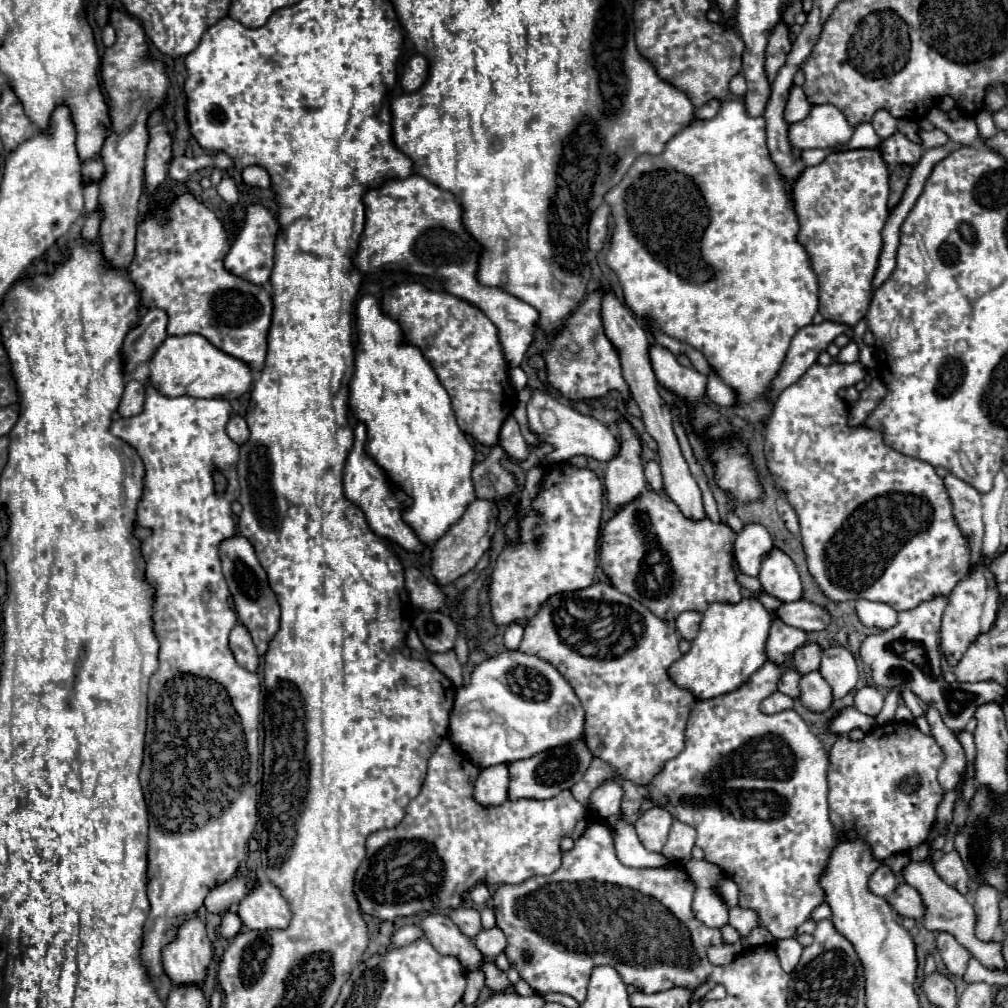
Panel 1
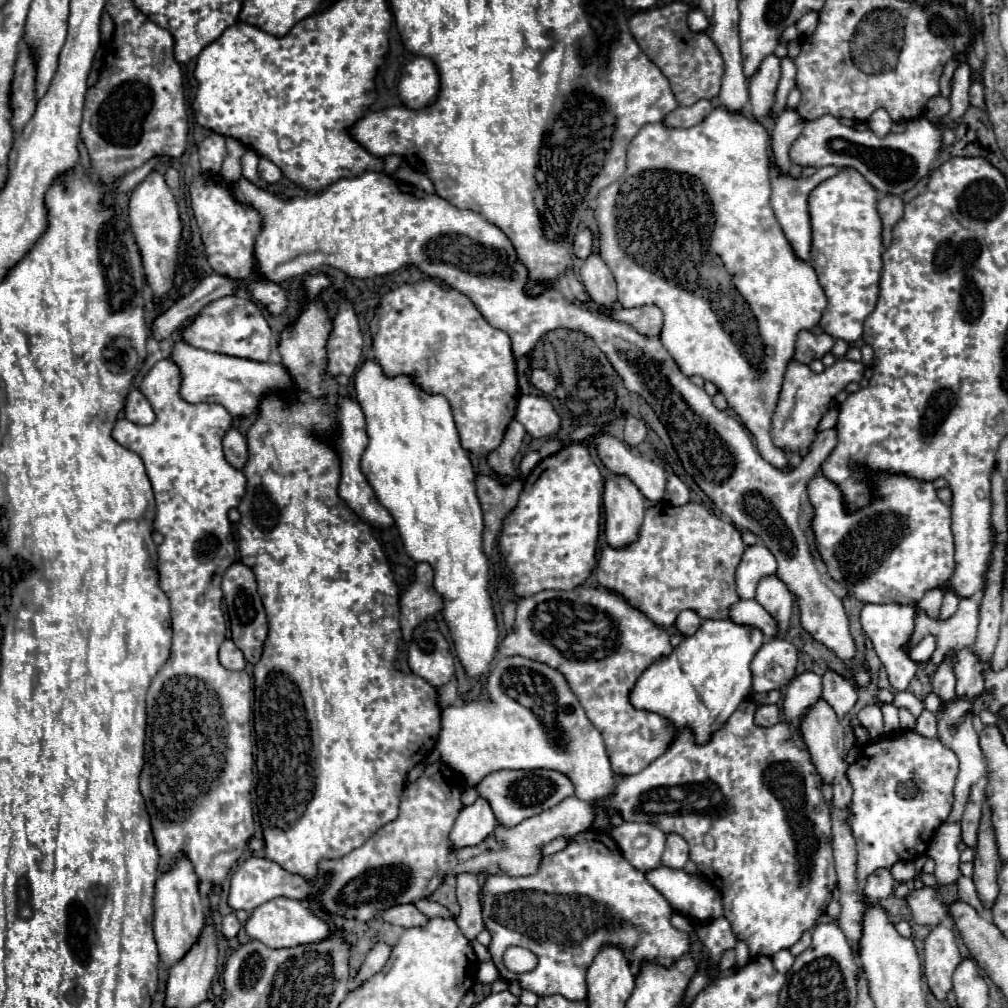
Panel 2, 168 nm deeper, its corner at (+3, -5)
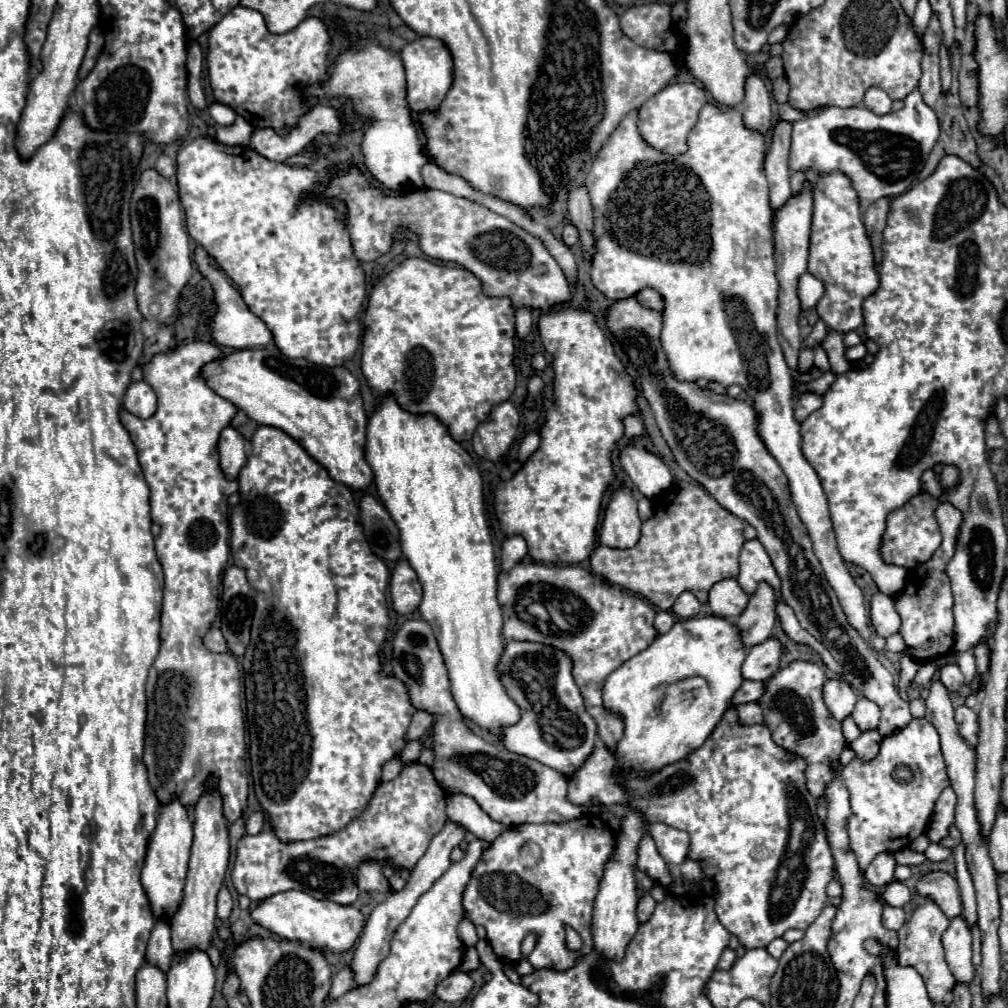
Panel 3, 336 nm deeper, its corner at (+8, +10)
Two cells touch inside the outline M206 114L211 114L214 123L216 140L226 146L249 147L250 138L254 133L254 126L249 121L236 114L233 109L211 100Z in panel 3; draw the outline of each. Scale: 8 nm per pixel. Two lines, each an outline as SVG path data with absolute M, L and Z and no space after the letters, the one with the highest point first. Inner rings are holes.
M211 100L206 114L211 114L211 118L209 118L211 122L224 126L224 128L233 125L234 120L237 119L238 115L235 113L235 111L233 111L233 109L229 108L229 106L218 104L218 102L214 102L214 100Z
M237 115L233 125L227 128L214 124L216 131L216 140L226 146L246 146L249 147L250 138L254 133L254 126L249 121Z

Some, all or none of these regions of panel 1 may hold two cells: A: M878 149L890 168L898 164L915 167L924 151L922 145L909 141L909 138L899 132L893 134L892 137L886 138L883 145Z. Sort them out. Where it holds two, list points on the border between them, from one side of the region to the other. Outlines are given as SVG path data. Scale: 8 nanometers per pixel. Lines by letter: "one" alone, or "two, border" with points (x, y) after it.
A: one

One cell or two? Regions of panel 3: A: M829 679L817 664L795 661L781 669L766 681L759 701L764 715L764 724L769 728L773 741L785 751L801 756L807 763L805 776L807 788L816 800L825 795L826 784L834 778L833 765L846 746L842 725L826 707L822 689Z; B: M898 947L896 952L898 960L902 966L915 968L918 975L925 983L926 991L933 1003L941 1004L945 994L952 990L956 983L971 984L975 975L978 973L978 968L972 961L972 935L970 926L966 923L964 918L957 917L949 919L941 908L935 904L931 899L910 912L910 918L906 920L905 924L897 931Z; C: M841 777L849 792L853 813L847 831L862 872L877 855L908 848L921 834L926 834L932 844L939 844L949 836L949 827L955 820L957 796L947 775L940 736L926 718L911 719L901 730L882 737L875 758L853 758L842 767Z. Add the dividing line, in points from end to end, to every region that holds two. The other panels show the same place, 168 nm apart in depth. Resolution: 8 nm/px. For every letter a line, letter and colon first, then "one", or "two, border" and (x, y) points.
A: one
B: two, border (951, 919), (942, 933), (940, 941), (944, 951), (944, 960), (956, 982)
C: two, border (950, 785), (934, 802), (932, 814), (924, 833)

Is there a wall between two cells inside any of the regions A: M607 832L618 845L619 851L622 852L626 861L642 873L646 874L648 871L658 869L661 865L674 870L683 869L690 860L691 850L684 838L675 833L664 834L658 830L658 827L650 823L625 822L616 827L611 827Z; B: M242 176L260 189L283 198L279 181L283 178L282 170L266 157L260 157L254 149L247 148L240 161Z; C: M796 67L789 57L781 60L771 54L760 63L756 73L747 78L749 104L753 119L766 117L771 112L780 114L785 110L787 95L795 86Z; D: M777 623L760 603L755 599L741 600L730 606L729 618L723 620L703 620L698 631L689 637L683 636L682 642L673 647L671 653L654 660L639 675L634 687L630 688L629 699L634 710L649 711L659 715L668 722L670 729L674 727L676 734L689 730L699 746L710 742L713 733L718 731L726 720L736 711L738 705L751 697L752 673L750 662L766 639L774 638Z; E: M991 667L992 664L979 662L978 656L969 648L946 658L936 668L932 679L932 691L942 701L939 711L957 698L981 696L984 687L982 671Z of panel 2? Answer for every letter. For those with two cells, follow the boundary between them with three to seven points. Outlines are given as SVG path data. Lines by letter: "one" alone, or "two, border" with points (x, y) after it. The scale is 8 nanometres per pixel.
A: two, border (667, 834), (660, 857), (663, 864)
B: two, border (259, 156), (256, 167), (259, 176), (267, 182), (278, 184)
C: two, border (781, 60), (779, 62), (779, 79), (772, 105), (773, 111)
D: two, border (729, 617), (738, 624), (754, 626), (766, 638)
E: two, border (951, 658), (950, 668), (955, 678), (954, 692), (957, 697)

